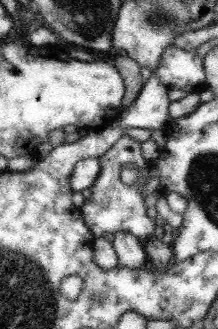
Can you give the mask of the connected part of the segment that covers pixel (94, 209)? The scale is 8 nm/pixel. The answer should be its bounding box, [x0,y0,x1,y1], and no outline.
[80,133,155,242]

